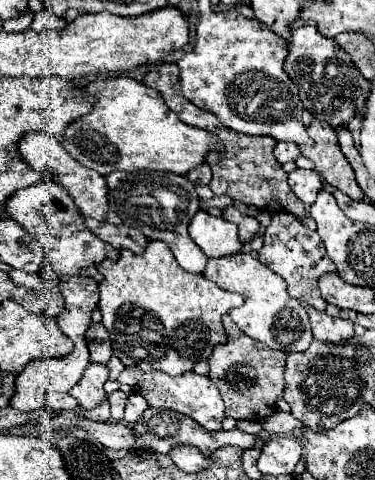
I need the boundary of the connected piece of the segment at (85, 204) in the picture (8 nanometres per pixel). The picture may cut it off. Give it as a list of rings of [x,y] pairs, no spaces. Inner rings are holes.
[[[28,132],[20,144],[18,144],[18,152],[20,156],[34,168],[34,170],[50,170],[52,174],[56,172],[56,182],[60,186],[64,186],[72,196],[74,196],[74,202],[76,206],[80,208],[80,212],[86,216],[86,218],[94,218],[98,222],[104,222],[106,220],[106,214],[108,214],[108,186],[106,186],[106,178],[82,164],[78,164],[66,150],[64,146],[44,134],[44,132]]]

